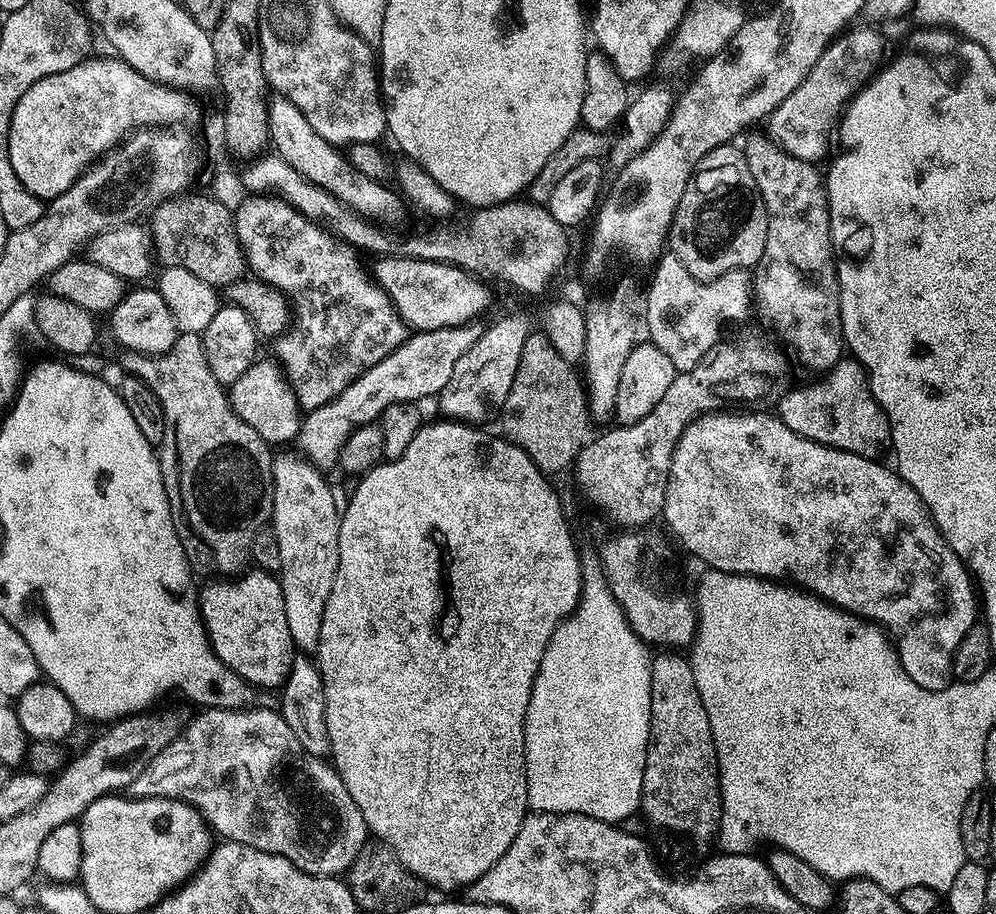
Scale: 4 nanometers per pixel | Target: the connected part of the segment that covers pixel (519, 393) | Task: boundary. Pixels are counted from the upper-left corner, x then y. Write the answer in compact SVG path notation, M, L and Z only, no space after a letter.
M543 334L529 336L524 347L518 374L514 376L514 386L510 386L510 394L502 409L508 415L507 439L517 444L522 451L545 474L560 472L563 468L571 469L579 458L579 454L594 439L592 423L594 417L590 411L590 396L586 391L585 381L575 372L573 361L562 358L548 337Z

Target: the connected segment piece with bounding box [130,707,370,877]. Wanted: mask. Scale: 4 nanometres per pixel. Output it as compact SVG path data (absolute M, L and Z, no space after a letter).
M257 707L255 710L242 708L238 710L226 710L225 708L203 709L199 713L201 716L196 716L189 722L188 729L185 732L183 729L177 735L176 740L170 742L170 746L166 746L166 750L162 750L162 754L158 754L158 758L151 760L137 774L130 789L131 795L135 797L144 796L145 798L170 798L171 800L186 802L190 807L199 810L204 818L204 823L217 837L224 840L233 840L246 846L254 846L254 850L262 850L266 854L278 854L282 858L286 858L294 866L298 866L298 870L303 872L309 872L315 876L334 877L347 873L353 862L360 857L360 853L365 851L366 845L369 843L367 840L370 840L368 823L366 818L362 818L362 810L358 810L358 802L354 802L354 798L350 798L350 790L346 790L342 778L325 757L324 761L322 757L315 756L314 753L307 752L304 749L305 741L297 736L293 728L288 725L287 719L279 711L276 711L276 713L271 712L268 708L259 708Z

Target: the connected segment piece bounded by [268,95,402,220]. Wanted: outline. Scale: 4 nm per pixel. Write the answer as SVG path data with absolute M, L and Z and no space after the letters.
M273 95L268 102L268 139L275 155L283 158L287 164L294 166L302 178L322 186L334 198L338 198L346 206L350 206L360 216L367 216L372 220L380 220L387 212L395 210L402 204L401 197L396 196L388 189L387 183L366 178L362 170L358 170L348 160L347 155L337 145L326 142L314 126L310 126L310 121L306 119L306 114L294 106L294 102L287 100L285 96Z

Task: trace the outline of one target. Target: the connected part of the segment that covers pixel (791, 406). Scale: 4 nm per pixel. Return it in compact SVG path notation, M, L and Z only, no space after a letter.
M842 358L821 380L824 381L813 388L785 391L778 401L780 421L790 426L794 434L816 444L840 448L859 456L879 457L879 452L889 447L892 429L868 387L868 374L861 364L855 358Z

